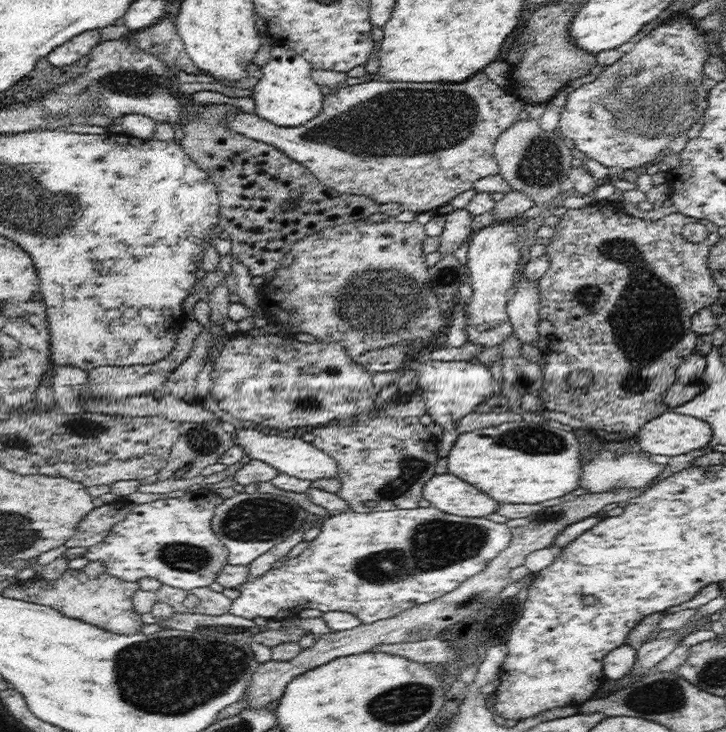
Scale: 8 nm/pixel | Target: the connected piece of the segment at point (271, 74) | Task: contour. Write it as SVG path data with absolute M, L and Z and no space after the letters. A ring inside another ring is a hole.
M273 45L268 62L261 66L261 77L253 88L255 113L281 127L295 127L320 114L326 90L320 88L311 75L311 64L294 49Z

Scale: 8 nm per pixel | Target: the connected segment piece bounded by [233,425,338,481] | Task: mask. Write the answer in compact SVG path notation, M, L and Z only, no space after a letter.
M251 426L236 430L233 434L236 444L243 448L246 459L256 458L279 470L288 476L295 476L304 480L316 480L337 476L338 463L323 450L306 442L303 438L284 438L284 436L271 436L263 434Z

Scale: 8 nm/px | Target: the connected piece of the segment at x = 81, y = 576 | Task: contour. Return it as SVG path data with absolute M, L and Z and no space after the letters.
M83 569L65 570L56 580L36 576L25 581L12 581L2 591L6 598L50 606L64 616L92 623L94 626L109 630L114 634L138 634L143 626L141 614L133 605L134 593L139 589L139 581L126 582L108 571L96 578L90 578Z

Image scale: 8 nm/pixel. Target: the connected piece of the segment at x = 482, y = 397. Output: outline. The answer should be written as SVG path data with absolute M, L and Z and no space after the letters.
M427 358L423 362L416 363L409 360L405 367L414 369L416 376L414 382L424 397L427 413L433 418L434 423L444 429L444 434L440 438L437 448L439 458L448 456L452 446L458 439L458 422L463 416L476 411L482 402L502 394L501 380L497 380L491 373L490 368L483 366L481 363L473 364L469 361L444 361L430 360Z

